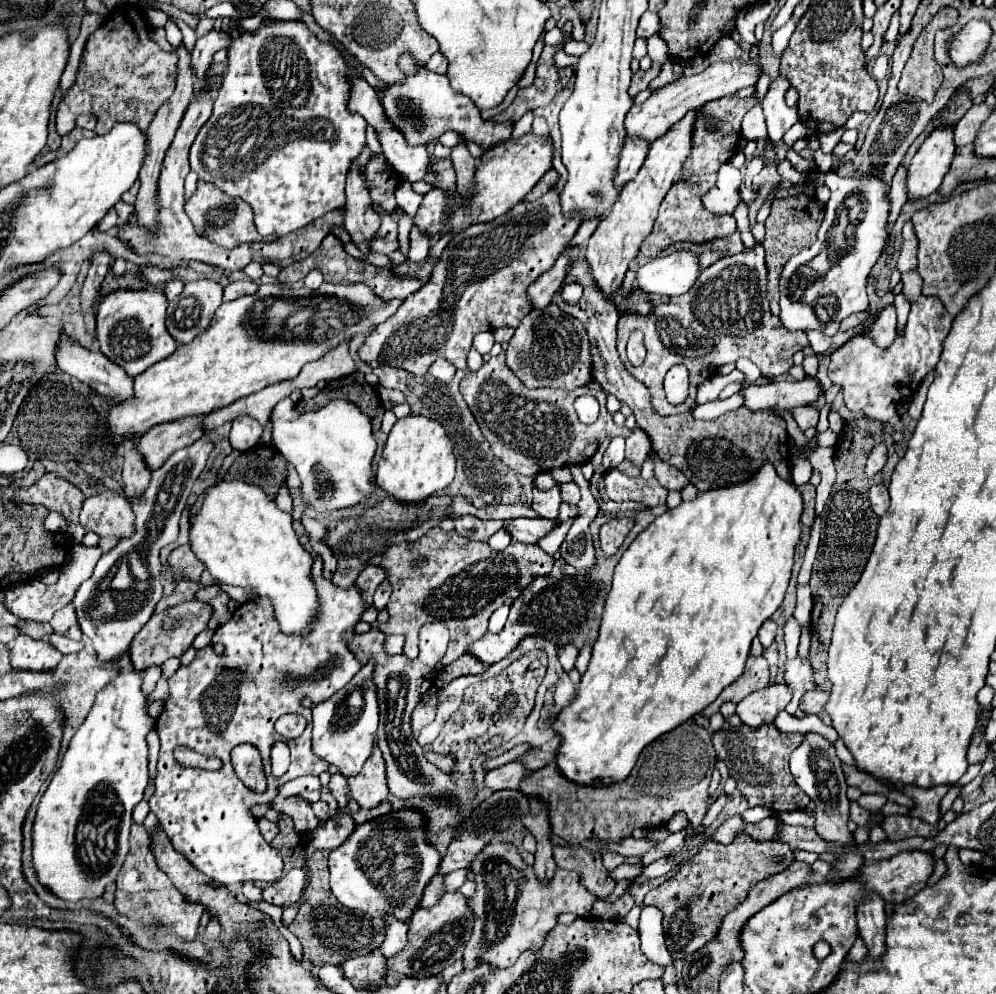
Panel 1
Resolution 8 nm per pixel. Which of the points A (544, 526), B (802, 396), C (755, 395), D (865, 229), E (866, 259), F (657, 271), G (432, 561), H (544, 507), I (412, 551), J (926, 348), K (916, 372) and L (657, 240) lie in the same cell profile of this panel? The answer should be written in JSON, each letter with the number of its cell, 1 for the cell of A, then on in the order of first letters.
{"A":1,"B":2,"C":2,"D":3,"E":3,"F":4,"G":5,"H":6,"I":5,"J":7,"K":7,"L":8}

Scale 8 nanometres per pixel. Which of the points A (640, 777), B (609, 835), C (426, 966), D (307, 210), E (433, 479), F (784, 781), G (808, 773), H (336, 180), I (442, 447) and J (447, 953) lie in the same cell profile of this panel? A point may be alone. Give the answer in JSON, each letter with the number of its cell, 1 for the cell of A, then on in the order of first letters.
{"A":1,"B":1,"C":2,"D":3,"E":4,"F":5,"G":6,"H":3,"I":4,"J":2}

